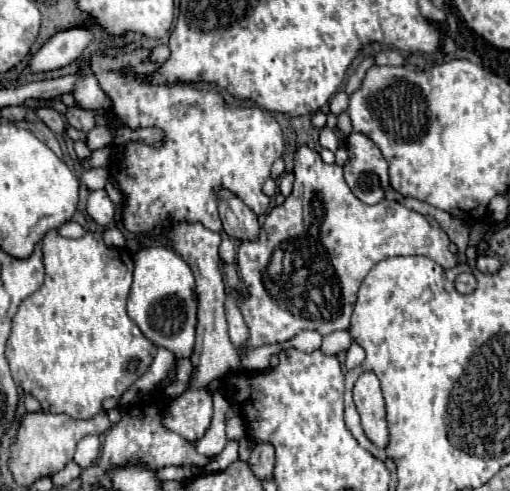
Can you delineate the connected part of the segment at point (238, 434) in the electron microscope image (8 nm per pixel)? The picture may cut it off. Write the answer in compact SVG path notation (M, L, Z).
M239 417L229 419L225 431L227 431L227 439L235 439L235 441L239 441L241 437L245 437L245 425L243 425L243 421L241 421Z

